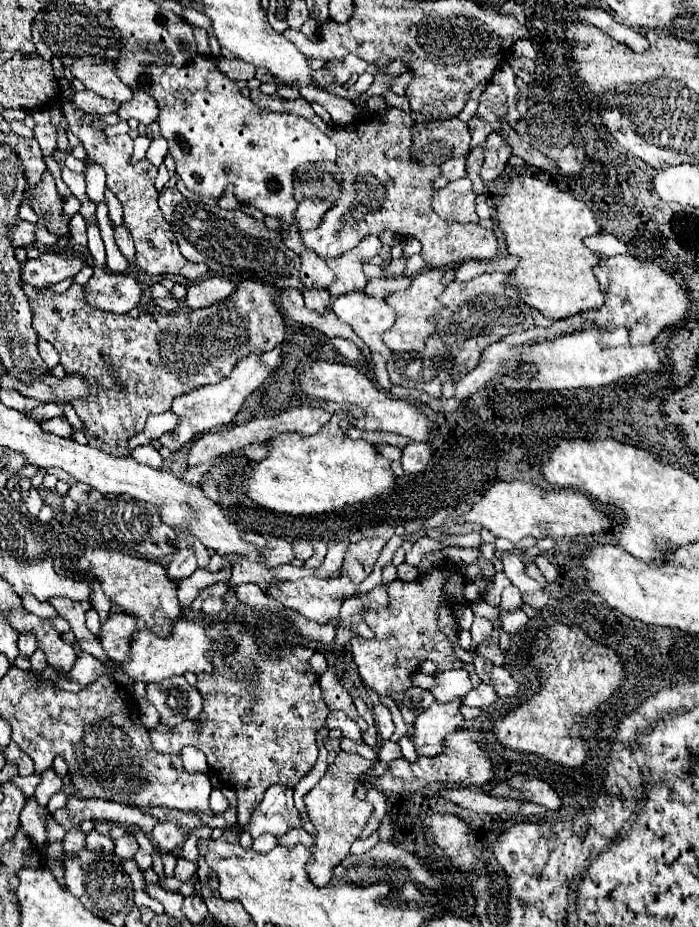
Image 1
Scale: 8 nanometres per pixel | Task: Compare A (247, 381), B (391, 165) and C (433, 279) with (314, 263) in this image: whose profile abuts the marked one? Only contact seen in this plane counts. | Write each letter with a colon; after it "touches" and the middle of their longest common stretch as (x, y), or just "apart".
A: apart
B: touches (315, 253)
C: apart

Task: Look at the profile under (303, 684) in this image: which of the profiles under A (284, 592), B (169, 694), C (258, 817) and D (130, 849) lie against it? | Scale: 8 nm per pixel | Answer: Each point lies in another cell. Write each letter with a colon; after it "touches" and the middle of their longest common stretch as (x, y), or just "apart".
A: apart
B: touches (171, 726)
C: touches (262, 798)
D: apart

